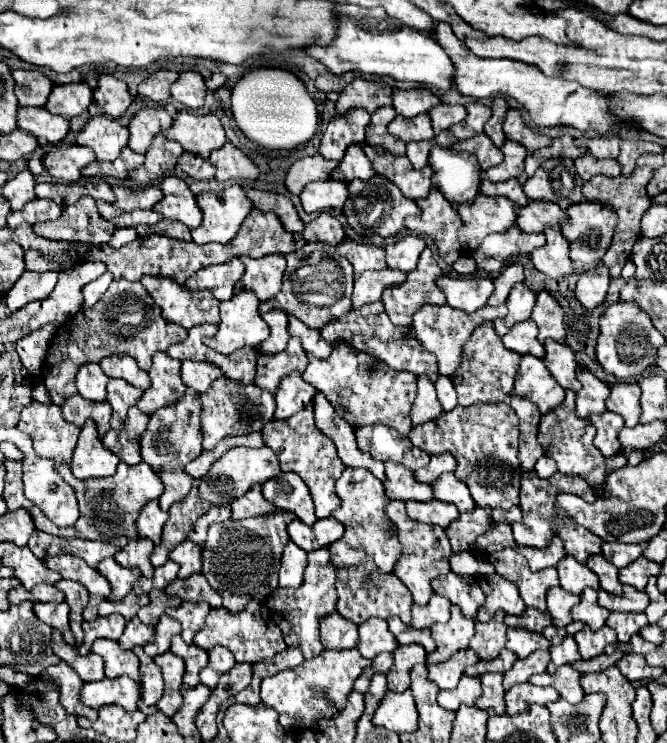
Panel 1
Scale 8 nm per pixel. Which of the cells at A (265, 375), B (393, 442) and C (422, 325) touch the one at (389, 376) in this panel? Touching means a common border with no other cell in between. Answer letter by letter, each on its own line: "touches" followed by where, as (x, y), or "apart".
A: touches (307, 364)
B: touches (386, 426)
C: apart

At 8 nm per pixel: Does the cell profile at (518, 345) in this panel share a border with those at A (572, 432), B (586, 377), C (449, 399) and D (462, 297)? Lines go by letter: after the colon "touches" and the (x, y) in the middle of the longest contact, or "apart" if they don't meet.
A: apart
B: apart
C: apart
D: apart

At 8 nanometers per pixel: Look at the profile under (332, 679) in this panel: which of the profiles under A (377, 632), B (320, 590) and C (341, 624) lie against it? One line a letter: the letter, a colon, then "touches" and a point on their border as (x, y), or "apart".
A: touches (362, 655)
B: touches (314, 657)
C: touches (339, 649)

